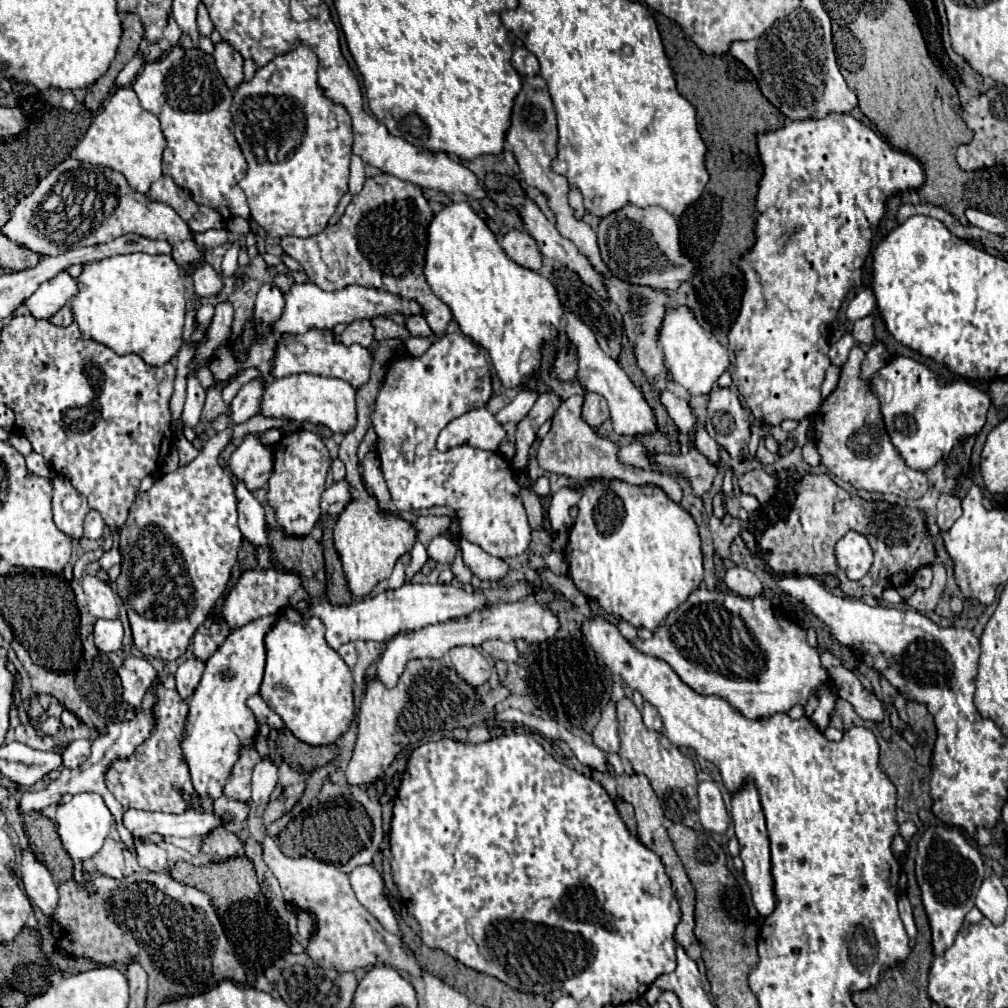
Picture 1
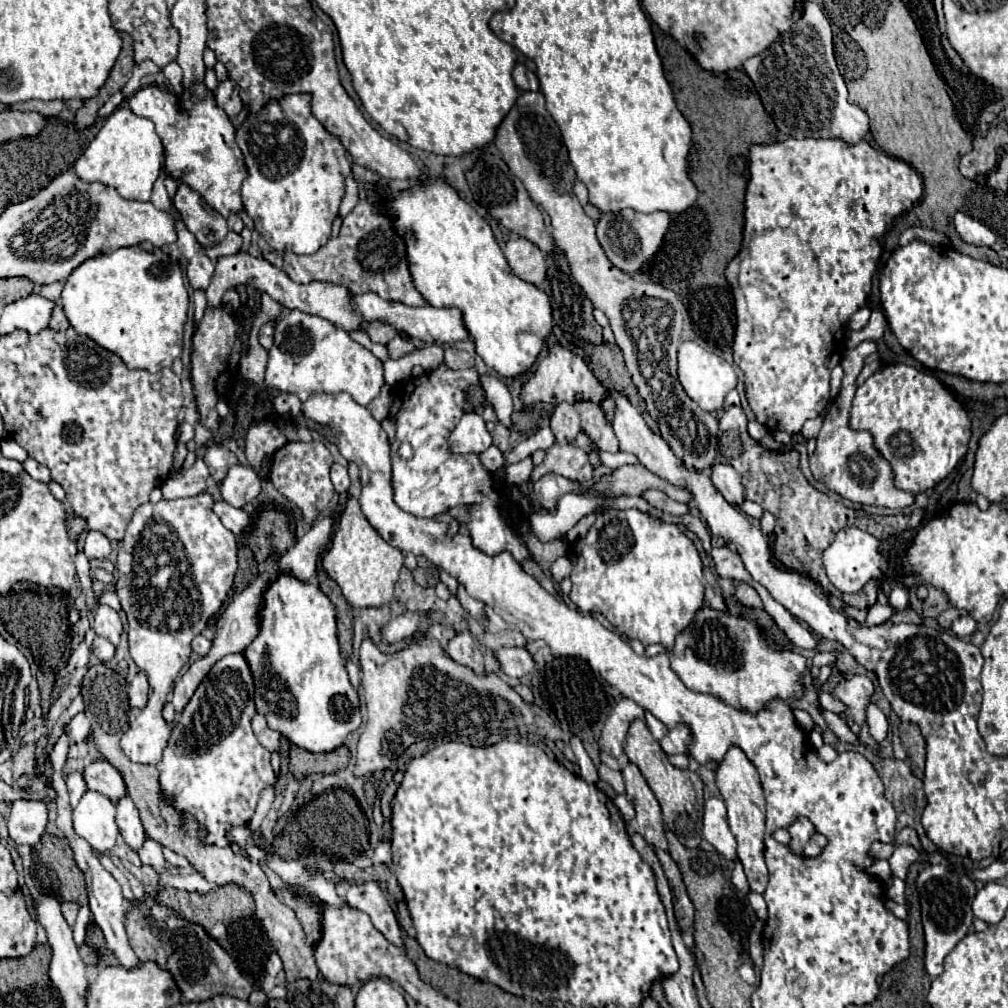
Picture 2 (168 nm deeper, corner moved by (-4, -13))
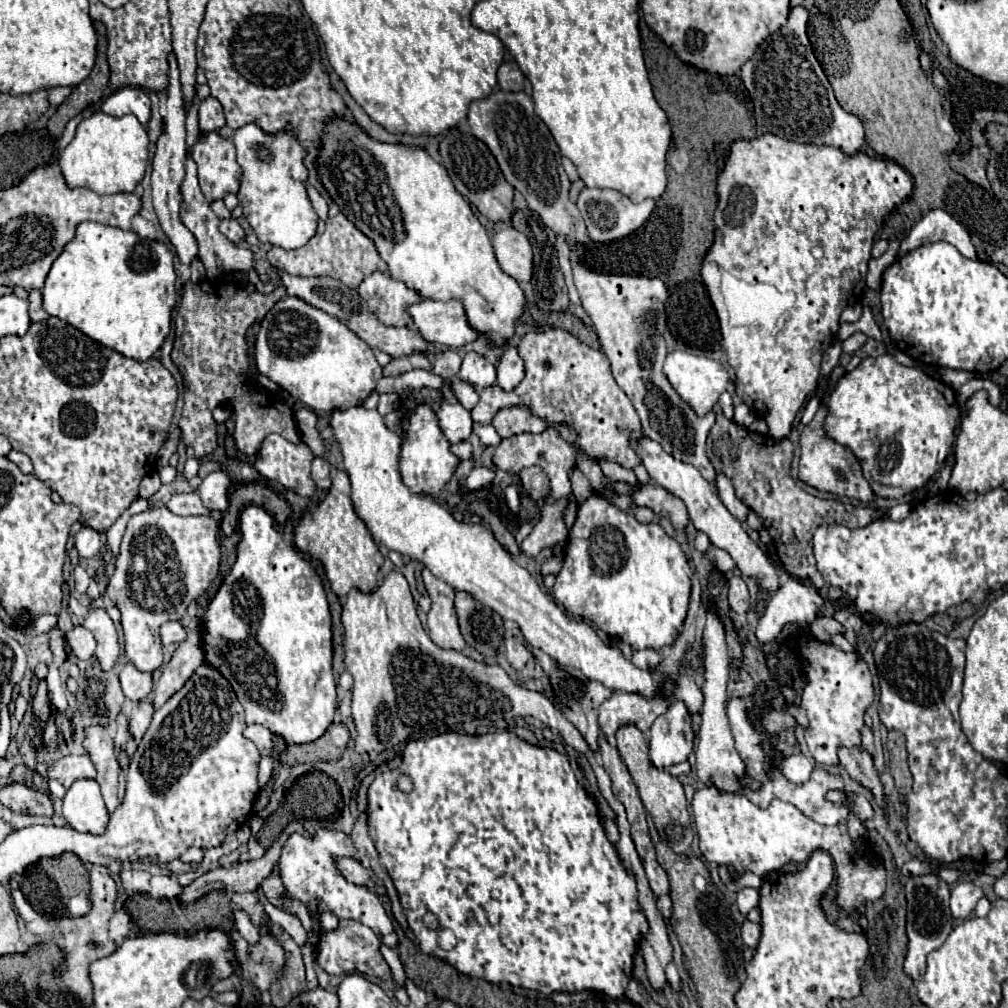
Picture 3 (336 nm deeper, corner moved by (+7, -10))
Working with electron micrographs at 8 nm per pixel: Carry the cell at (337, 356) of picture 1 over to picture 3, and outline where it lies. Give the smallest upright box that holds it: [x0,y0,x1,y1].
[254,296,382,412]

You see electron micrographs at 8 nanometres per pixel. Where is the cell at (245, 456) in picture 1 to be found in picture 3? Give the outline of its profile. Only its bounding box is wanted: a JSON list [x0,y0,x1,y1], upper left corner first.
[198,470,234,514]

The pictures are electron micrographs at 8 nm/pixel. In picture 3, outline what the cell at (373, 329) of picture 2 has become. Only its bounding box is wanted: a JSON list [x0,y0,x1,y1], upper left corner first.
[358,272,420,326]

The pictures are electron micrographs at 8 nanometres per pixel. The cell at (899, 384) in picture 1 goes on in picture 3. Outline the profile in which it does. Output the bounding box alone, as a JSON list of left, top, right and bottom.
[824,354,958,498]

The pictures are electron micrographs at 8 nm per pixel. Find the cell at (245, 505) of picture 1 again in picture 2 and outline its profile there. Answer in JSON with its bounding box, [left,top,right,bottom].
[213,501,251,535]

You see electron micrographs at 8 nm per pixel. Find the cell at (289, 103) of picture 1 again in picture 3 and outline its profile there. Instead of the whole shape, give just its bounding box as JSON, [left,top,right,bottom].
[232,124,318,250]

